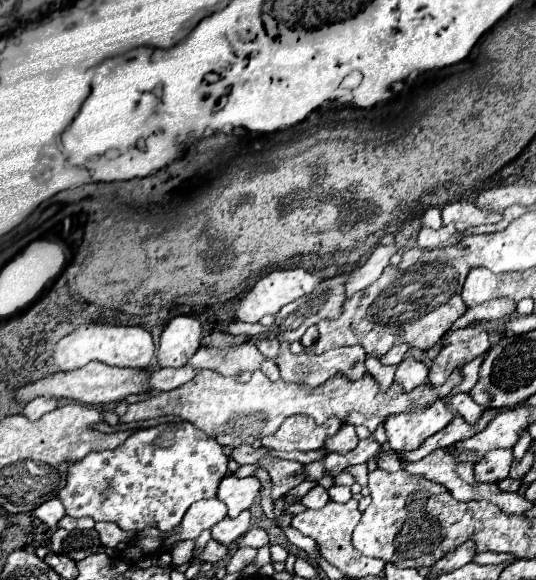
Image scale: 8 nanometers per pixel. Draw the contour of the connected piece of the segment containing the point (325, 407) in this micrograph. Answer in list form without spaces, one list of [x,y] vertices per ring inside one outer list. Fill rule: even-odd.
[[[204,370],[176,390],[160,392],[148,396],[144,402],[130,404],[120,422],[136,422],[136,420],[174,414],[180,416],[182,420],[188,420],[190,424],[196,424],[196,428],[204,430],[222,446],[252,444],[254,440],[272,436],[280,428],[280,424],[294,414],[310,416],[318,426],[322,426],[328,418],[334,416],[342,424],[364,424],[368,430],[376,430],[376,426],[382,424],[390,414],[406,412],[412,406],[428,406],[434,400],[444,398],[458,382],[460,382],[460,372],[456,372],[438,390],[432,386],[420,386],[414,392],[404,394],[396,384],[392,384],[386,392],[380,392],[376,380],[370,378],[368,374],[356,382],[348,380],[342,374],[336,374],[316,388],[306,388],[298,384],[286,384],[282,380],[270,382],[262,370],[254,370],[248,382],[240,382],[236,376],[222,376],[214,370]]]

